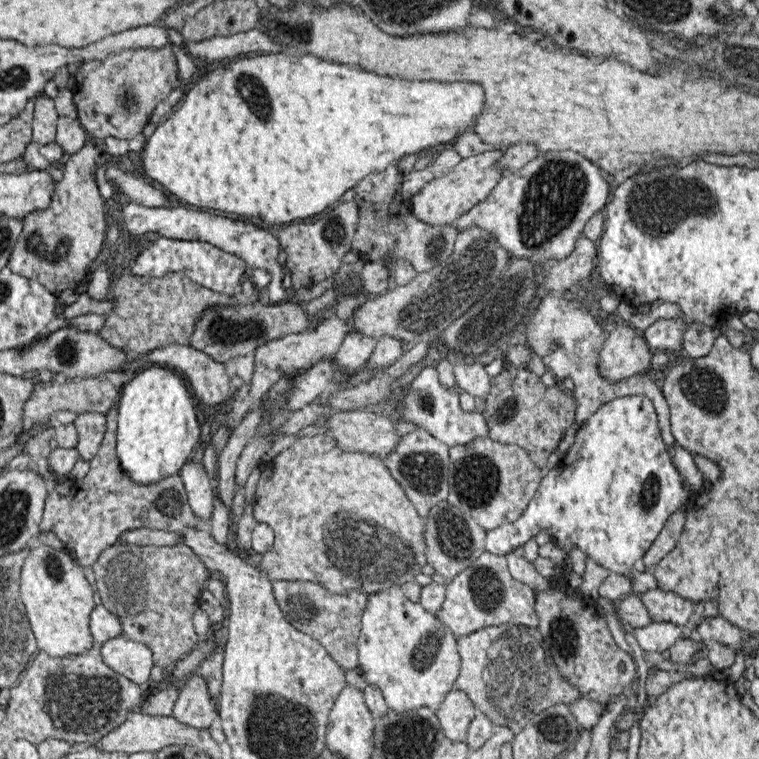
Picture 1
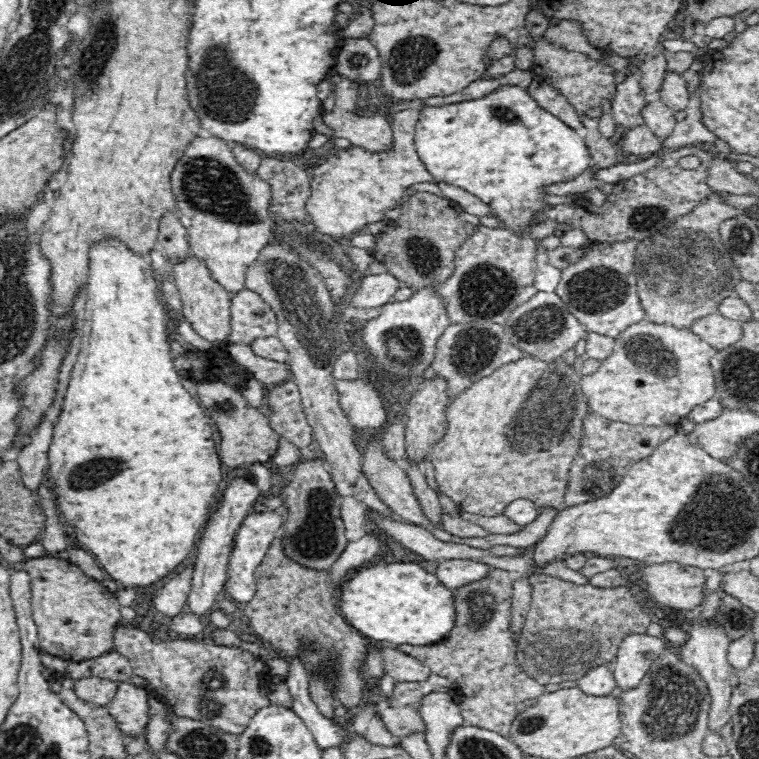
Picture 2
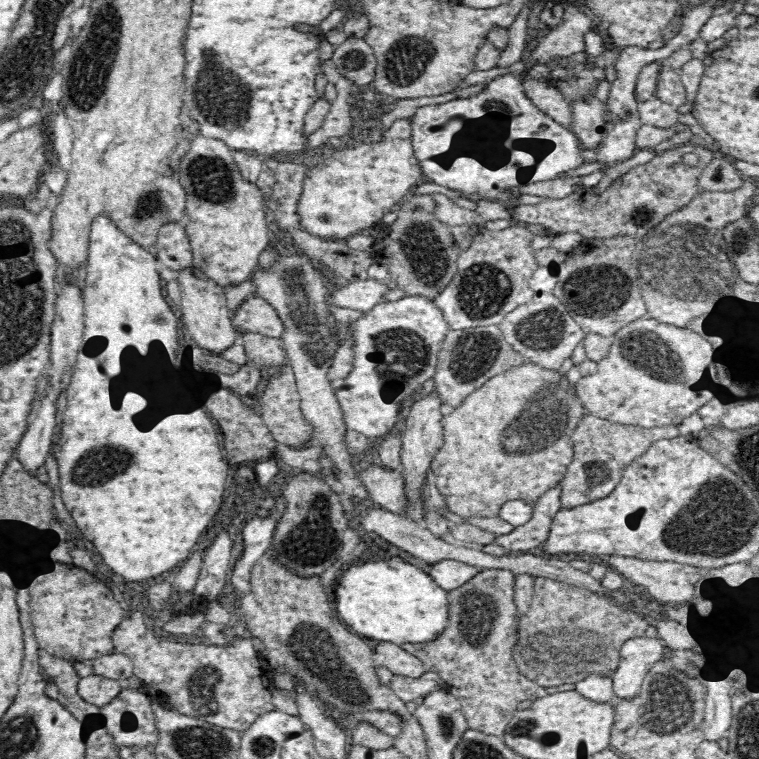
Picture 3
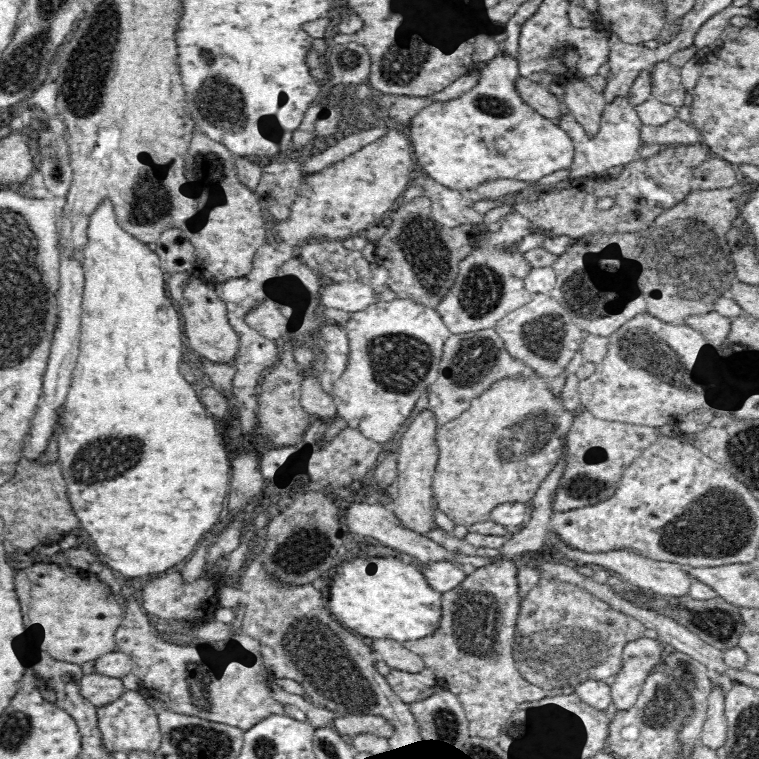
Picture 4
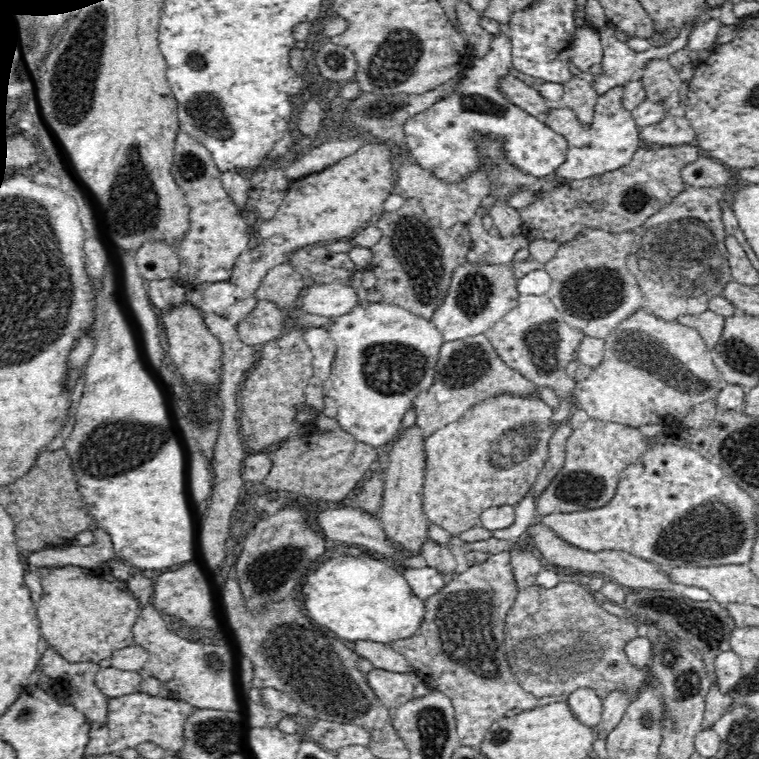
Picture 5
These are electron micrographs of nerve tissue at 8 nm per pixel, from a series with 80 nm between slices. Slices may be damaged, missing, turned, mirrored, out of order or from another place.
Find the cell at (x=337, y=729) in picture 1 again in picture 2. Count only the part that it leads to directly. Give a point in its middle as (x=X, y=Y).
(x=721, y=437)

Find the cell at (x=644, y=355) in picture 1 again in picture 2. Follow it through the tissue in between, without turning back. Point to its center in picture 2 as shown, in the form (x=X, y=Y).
(x=374, y=133)

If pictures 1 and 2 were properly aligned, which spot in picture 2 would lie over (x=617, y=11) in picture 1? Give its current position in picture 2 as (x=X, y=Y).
(x=33, y=111)

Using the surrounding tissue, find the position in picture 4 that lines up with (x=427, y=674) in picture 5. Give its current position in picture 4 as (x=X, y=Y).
(x=439, y=670)

